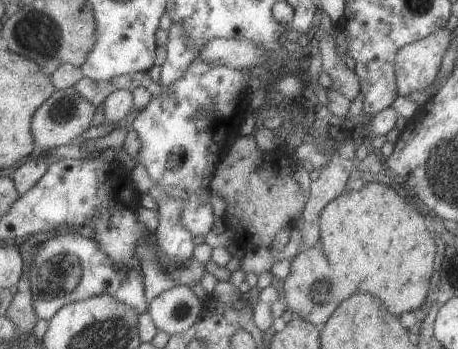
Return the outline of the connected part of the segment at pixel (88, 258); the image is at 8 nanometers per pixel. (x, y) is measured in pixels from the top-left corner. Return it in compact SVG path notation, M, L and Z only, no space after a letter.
M68 233L48 239L41 246L41 250L35 257L33 270L31 271L31 287L33 290L33 303L39 318L50 320L62 307L67 304L89 299L94 295L114 295L118 300L135 308L139 314L150 309L146 300L146 286L143 288L144 276L141 270L120 268L113 258L106 254L96 239L88 239L76 233Z

